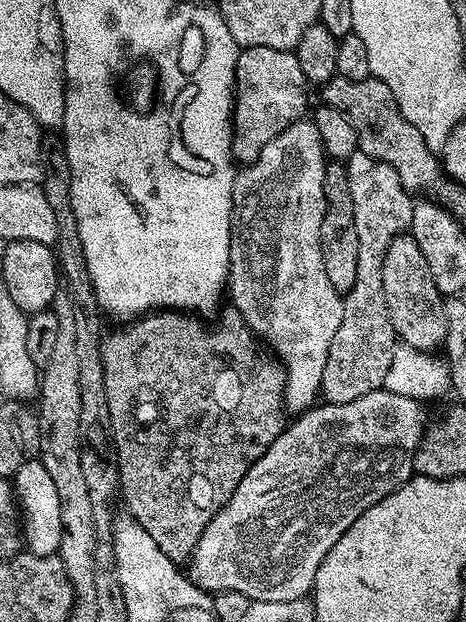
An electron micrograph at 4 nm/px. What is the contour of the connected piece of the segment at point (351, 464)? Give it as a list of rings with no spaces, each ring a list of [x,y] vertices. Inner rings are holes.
[[[382,388],[369,395],[361,395],[361,399],[353,399],[353,403],[337,403],[336,405],[319,403],[308,409],[307,412],[298,414],[292,420],[295,422],[292,425],[290,422],[284,428],[283,433],[277,435],[277,439],[273,439],[273,443],[267,448],[265,455],[261,455],[261,459],[257,459],[257,463],[253,463],[253,467],[245,475],[245,479],[241,479],[241,483],[237,483],[237,491],[233,491],[233,495],[225,503],[225,507],[221,507],[221,511],[217,511],[217,515],[213,515],[213,519],[209,523],[209,527],[205,527],[201,539],[197,539],[197,547],[191,552],[189,564],[185,569],[192,583],[212,595],[221,591],[241,591],[241,595],[245,595],[250,601],[296,601],[307,597],[315,588],[317,567],[321,567],[321,563],[327,552],[333,547],[333,543],[337,543],[337,539],[341,539],[341,535],[345,535],[345,531],[349,531],[349,527],[353,527],[355,520],[365,511],[369,511],[369,507],[373,507],[381,499],[388,497],[394,489],[400,489],[404,483],[411,480],[415,468],[415,452],[418,451],[419,440],[422,439],[429,424],[429,416],[427,417],[427,413],[423,409],[426,409],[424,402],[414,401],[405,395],[393,395],[387,389]]]

